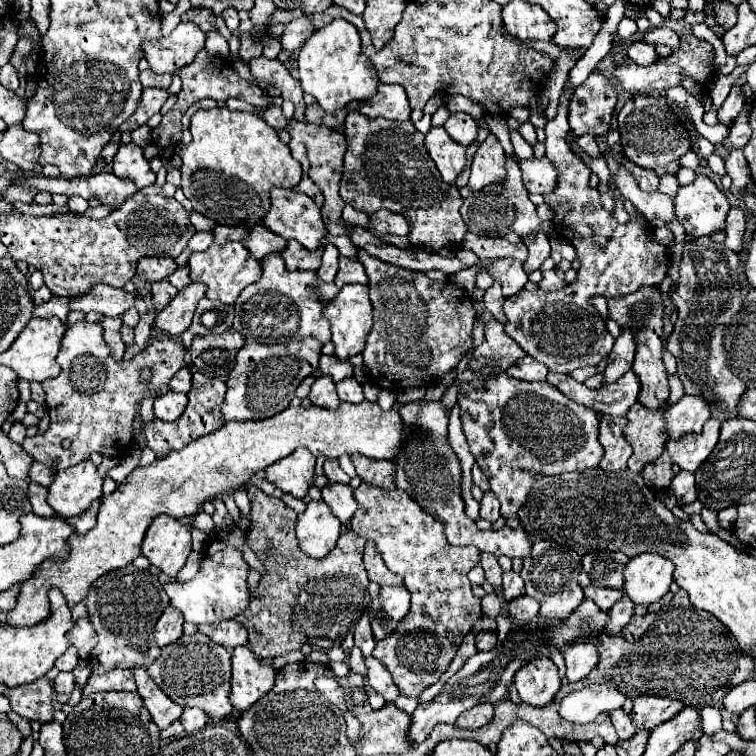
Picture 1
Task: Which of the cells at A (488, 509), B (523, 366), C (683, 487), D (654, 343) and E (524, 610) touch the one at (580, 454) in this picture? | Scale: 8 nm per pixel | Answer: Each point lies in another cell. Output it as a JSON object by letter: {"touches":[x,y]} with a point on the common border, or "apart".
{"A":{"touches":[498,500]},"B":{"touches":[523,380]},"C":"apart","D":"apart","E":"apart"}

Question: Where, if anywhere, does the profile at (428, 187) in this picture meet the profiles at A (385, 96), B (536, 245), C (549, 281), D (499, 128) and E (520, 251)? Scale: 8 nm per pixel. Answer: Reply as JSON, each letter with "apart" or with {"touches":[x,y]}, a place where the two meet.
{"A":{"touches":[381,117]},"B":"apart","C":"apart","D":"apart","E":{"touches":[463,239]}}

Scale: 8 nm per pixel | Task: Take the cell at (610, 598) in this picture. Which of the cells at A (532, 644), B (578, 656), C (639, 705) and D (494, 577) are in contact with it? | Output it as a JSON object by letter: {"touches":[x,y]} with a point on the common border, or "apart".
{"A":{"touches":[595,604]},"B":"apart","C":"apart","D":"apart"}

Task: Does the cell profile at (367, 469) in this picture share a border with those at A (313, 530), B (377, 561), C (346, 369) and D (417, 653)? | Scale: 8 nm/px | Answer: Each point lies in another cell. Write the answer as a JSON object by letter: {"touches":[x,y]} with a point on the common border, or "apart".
{"A":"apart","B":"apart","C":"apart","D":{"touches":[384,487]}}

